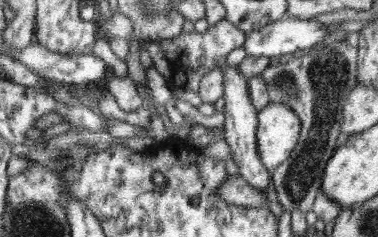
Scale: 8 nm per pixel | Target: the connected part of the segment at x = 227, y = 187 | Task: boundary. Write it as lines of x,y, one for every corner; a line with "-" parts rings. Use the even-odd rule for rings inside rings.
229,175
227,180
217,188
217,195
227,201
228,205
249,206
257,208
267,208
267,193
261,193
257,187
249,183
241,176

